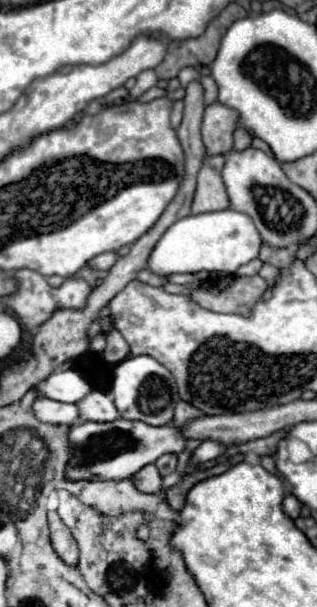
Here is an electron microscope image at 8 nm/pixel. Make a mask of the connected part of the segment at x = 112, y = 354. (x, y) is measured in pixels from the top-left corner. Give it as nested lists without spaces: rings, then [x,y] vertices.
[[[111,331],[107,335],[107,347],[105,347],[105,353],[103,353],[105,361],[119,363],[119,361],[129,357],[129,351],[131,351],[131,347],[129,347],[129,343],[125,341],[125,337],[119,331]]]

